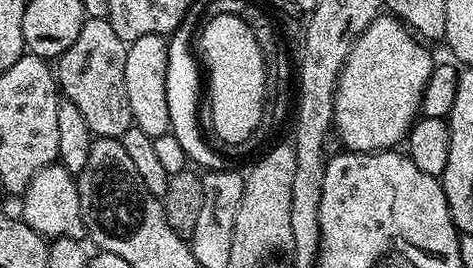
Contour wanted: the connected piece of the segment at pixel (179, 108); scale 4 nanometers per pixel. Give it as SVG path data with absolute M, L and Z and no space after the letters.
M183 22L169 37L166 70L166 104L169 105L170 132L178 140L187 159L193 165L197 167L202 166L203 168L201 169L207 171L222 170L227 167L228 162L225 162L220 153L210 148L200 132L200 124L198 122L198 98L200 96L201 99L202 96L202 72L199 63L197 62L196 64L190 50L190 40L192 38L193 41L195 30L196 28L193 28L190 22Z

